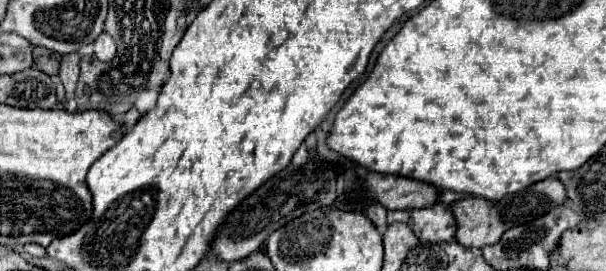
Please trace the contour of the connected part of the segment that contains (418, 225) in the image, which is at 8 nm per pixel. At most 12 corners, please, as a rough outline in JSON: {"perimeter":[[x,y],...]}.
{"perimeter":[[449,206],[411,212],[413,232],[423,242],[449,242],[457,222]]}

